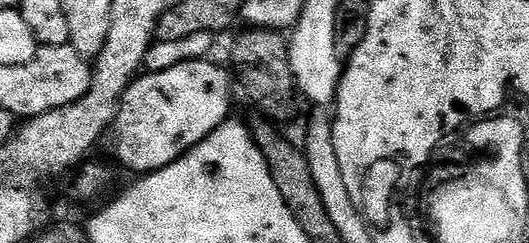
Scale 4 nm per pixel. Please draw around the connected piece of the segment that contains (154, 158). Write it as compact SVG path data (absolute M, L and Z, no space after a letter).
M203 58L201 60L189 60L180 66L172 66L172 70L160 70L159 72L146 72L139 75L131 84L128 91L122 95L122 104L118 107L118 117L115 118L112 125L112 136L114 132L114 152L118 155L118 160L126 168L131 168L132 171L138 172L134 174L149 174L160 170L169 164L175 164L185 152L190 151L201 142L204 138L208 138L208 134L212 134L221 124L227 123L230 112L230 84L232 88L232 76L229 71L226 72L218 64L213 64L213 59Z

